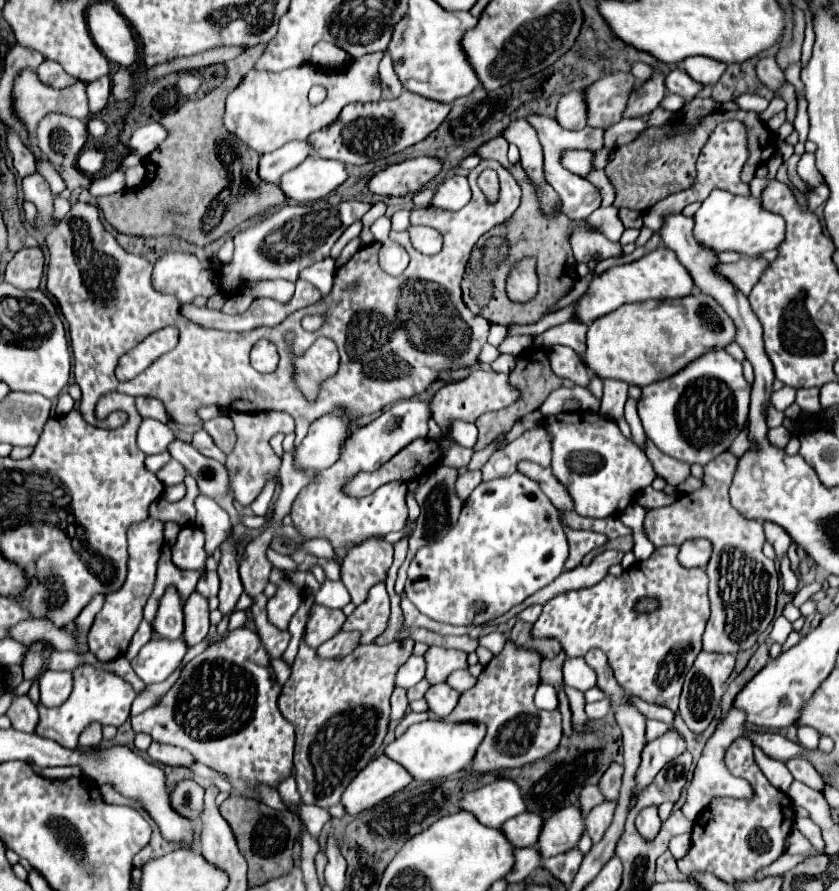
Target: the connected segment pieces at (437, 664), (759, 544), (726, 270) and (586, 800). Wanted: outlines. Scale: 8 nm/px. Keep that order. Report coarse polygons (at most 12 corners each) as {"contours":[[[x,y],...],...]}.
{"contours":[[[431,646],[425,654],[429,684],[467,668],[467,654]],[[737,458],[647,512],[655,548],[707,538],[703,650],[751,648],[775,614],[763,526],[729,502]],[[759,256],[735,264],[717,262],[717,272],[749,296],[767,268]],[[597,786],[581,790],[581,808],[587,816],[605,798]]]}

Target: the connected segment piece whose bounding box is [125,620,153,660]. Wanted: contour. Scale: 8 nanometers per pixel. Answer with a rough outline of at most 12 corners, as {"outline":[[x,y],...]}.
{"outline":[[139,624],[125,658],[133,660],[137,652],[151,640],[151,624]]}

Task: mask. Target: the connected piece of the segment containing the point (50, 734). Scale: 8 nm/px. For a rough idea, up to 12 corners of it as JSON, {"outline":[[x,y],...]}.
{"outline":[[73,668],[59,708],[37,706],[37,734],[77,748],[91,724],[121,726],[135,690],[113,672]]}

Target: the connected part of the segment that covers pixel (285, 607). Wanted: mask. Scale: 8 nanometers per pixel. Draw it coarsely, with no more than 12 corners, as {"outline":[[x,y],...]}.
{"outline":[[279,568],[269,582],[277,586],[267,600],[269,622],[287,630],[305,590]]}

